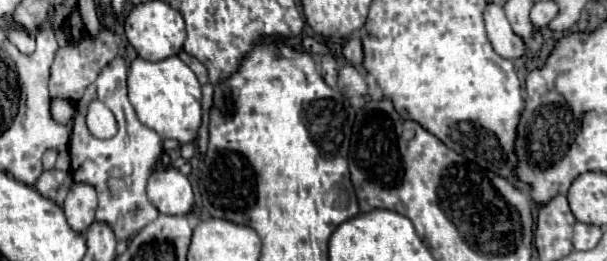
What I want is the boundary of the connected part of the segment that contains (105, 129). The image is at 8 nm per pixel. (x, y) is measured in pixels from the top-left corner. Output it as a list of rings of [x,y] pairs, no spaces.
[[[99,100],[89,104],[89,112],[87,112],[87,128],[95,138],[113,138],[115,130],[117,130],[117,120],[113,116],[113,112]]]

